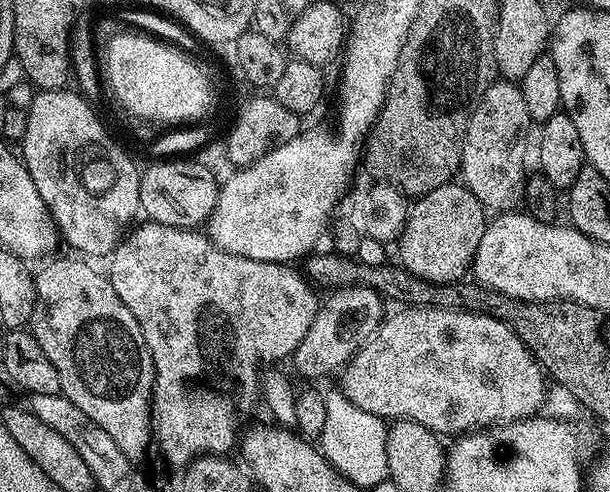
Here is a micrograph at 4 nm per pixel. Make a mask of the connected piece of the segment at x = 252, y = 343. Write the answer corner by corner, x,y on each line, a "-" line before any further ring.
150,220
143,224
137,224
112,250
106,276
118,291
118,299
138,319
152,356
156,372
150,424
154,445
170,464
188,467
195,458
230,454
256,400
261,400
260,372
275,361
289,360
310,331
318,308
317,290
291,264
227,253
200,231
175,229

